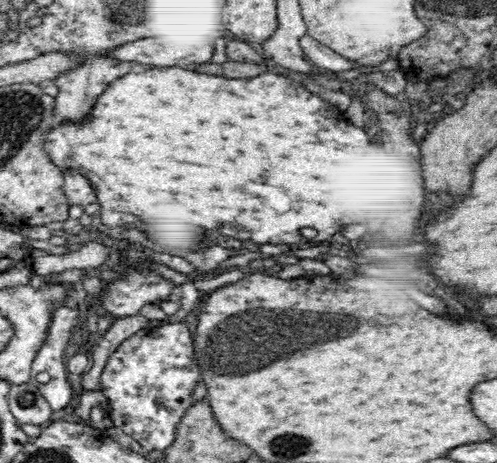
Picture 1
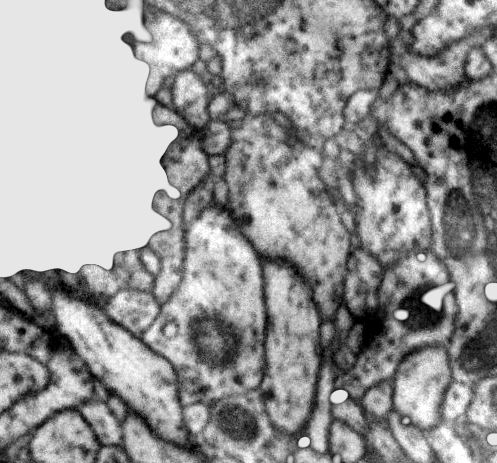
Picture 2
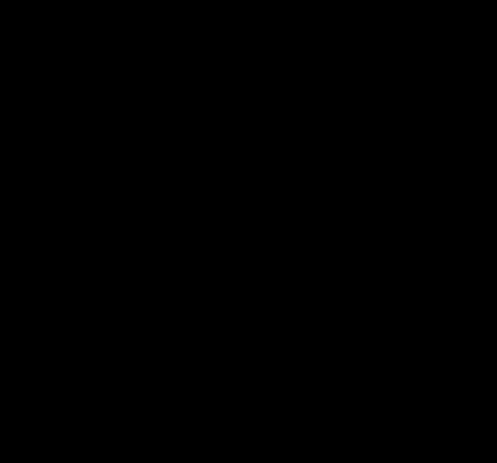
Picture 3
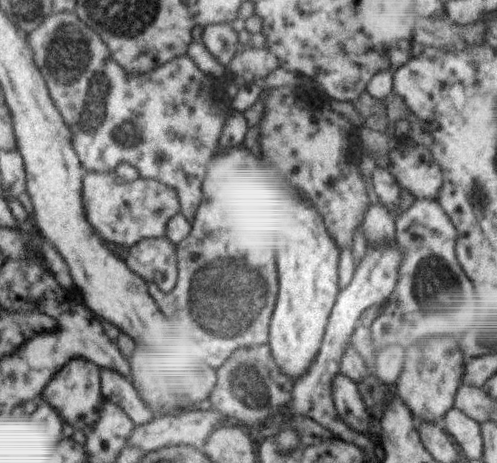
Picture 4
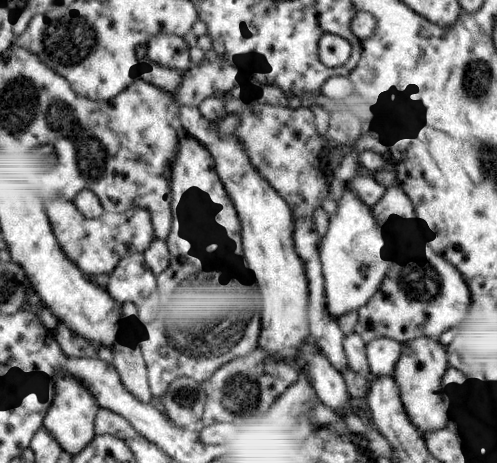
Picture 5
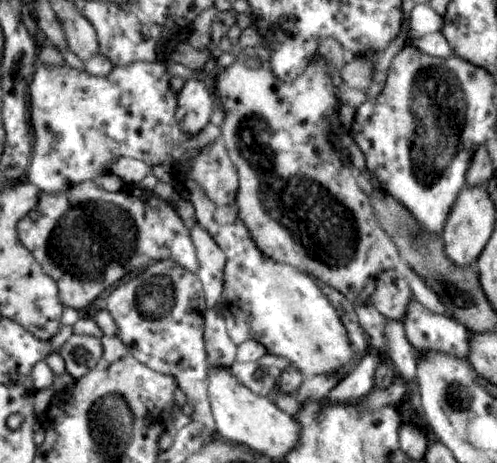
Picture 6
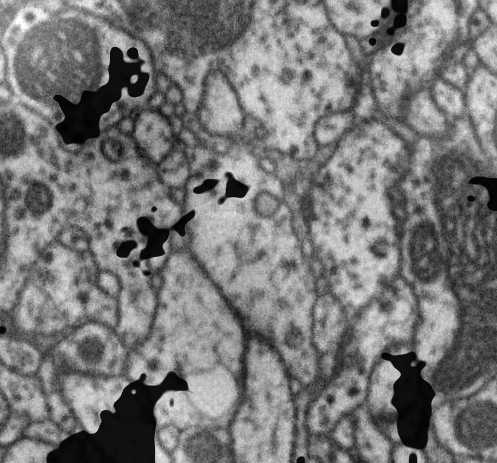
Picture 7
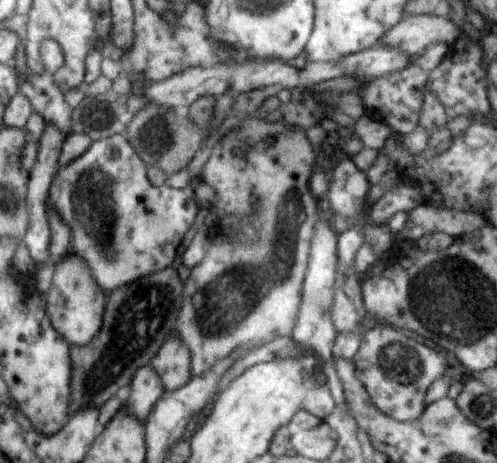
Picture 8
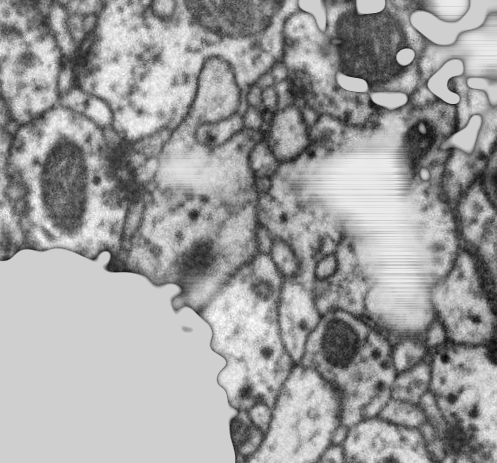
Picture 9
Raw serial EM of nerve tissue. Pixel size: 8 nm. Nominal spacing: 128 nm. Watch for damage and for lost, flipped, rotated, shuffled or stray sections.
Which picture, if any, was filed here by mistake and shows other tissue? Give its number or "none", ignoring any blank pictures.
1

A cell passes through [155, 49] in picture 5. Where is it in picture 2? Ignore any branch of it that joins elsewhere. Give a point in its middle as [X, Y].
[190, 100]

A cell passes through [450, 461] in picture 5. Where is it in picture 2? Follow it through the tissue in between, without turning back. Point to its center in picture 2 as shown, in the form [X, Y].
[413, 442]

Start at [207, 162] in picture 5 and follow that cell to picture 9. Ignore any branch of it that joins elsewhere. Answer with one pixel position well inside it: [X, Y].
[231, 356]

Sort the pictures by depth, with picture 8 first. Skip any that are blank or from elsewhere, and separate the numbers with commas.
8, 6, 9, 7, 2, 4, 5

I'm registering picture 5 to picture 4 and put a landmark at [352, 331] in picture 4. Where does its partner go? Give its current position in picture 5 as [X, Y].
[341, 333]

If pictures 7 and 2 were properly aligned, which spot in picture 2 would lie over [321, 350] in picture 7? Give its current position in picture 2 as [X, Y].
[356, 324]

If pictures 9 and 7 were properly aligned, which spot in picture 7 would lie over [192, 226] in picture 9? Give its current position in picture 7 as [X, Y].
[244, 240]

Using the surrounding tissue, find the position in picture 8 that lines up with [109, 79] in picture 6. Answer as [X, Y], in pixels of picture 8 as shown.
[423, 139]

